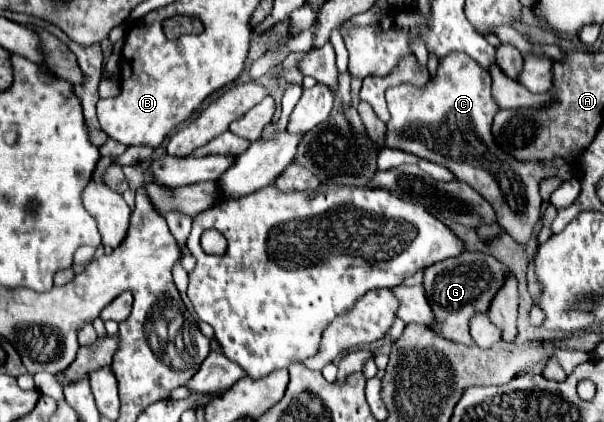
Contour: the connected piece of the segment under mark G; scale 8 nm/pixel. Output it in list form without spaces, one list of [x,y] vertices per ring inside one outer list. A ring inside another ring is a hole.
[[[464,251],[458,257],[444,259],[424,269],[422,285],[426,291],[426,299],[434,313],[434,323],[430,329],[444,339],[472,345],[472,337],[468,333],[468,319],[478,311],[488,311],[490,297],[494,297],[498,285],[502,285],[502,277],[508,269],[488,253],[482,251]]]

